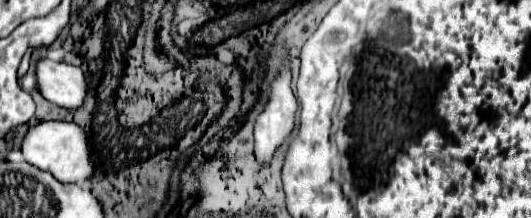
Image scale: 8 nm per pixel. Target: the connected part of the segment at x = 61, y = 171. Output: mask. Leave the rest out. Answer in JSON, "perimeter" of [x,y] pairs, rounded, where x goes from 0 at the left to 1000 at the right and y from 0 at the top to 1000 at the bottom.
{"perimeter":[[[89,550],[89,560],[73,560],[66,578],[55,578],[55,596],[40,651],[40,697],[55,752],[62,752],[73,780],[96,789],[107,826],[119,826],[119,844],[137,835],[137,844],[168,862],[168,826],[175,798],[175,743],[168,725],[164,624],[141,560]]]}

